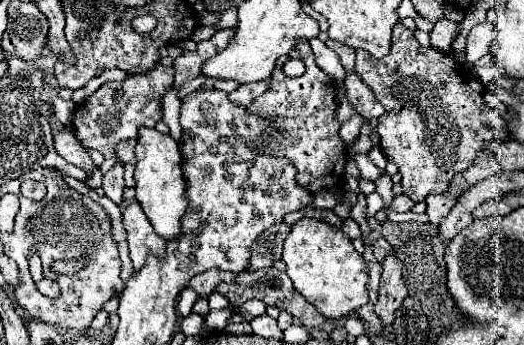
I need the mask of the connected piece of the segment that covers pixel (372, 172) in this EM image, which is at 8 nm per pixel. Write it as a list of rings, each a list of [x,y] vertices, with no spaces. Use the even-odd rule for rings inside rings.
[[[357,153],[353,159],[355,159],[355,163],[357,163],[357,167],[359,167],[359,171],[361,171],[361,175],[363,175],[365,179],[377,181],[377,179],[381,179],[381,177],[383,177],[383,171],[381,171],[379,167],[375,167],[367,155]]]

